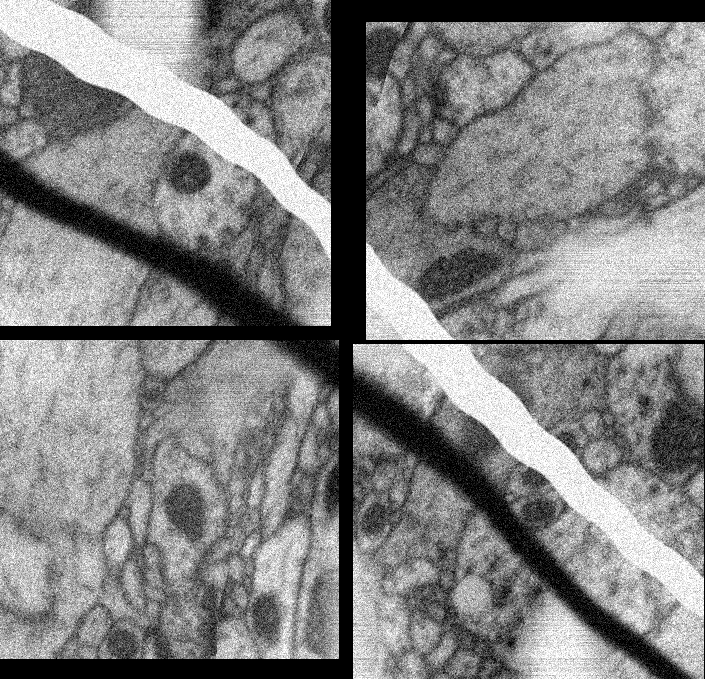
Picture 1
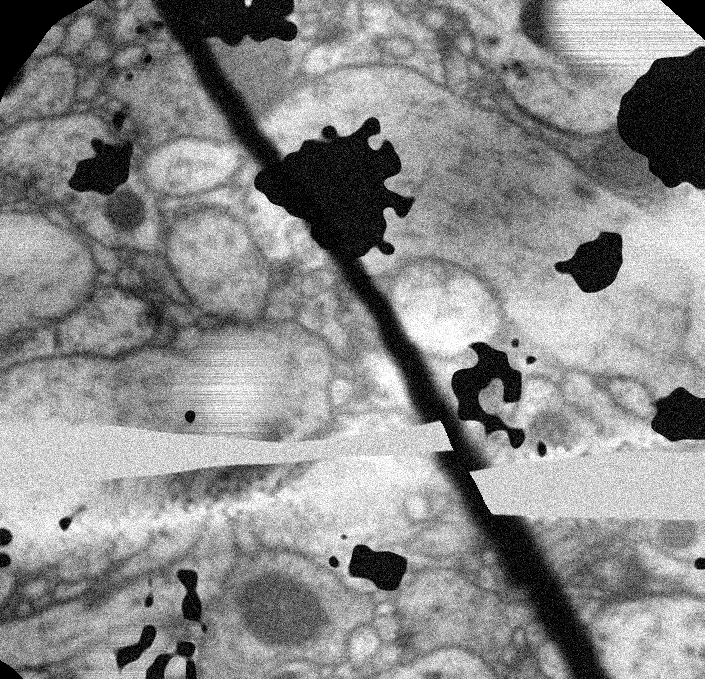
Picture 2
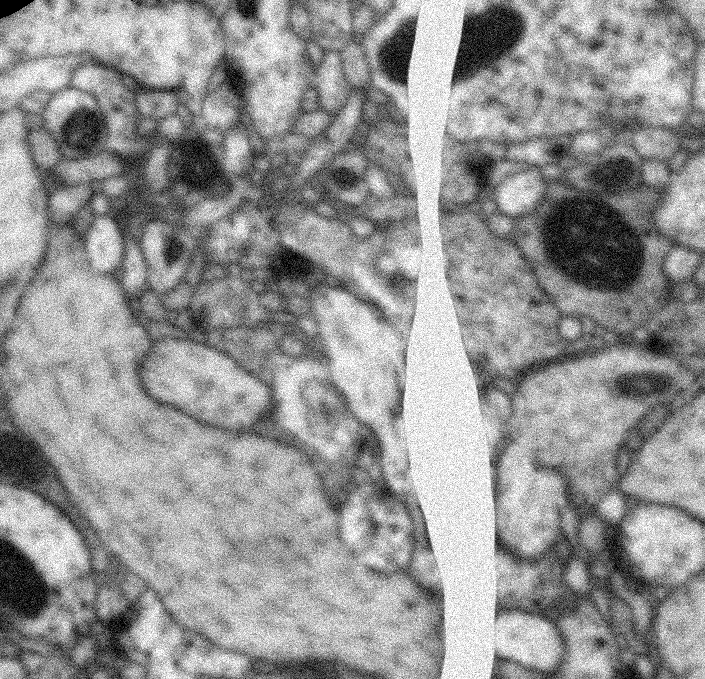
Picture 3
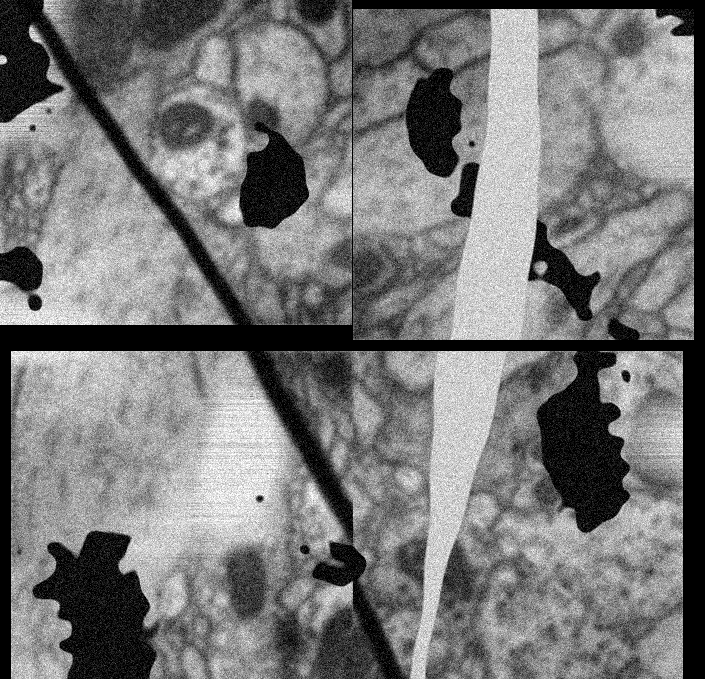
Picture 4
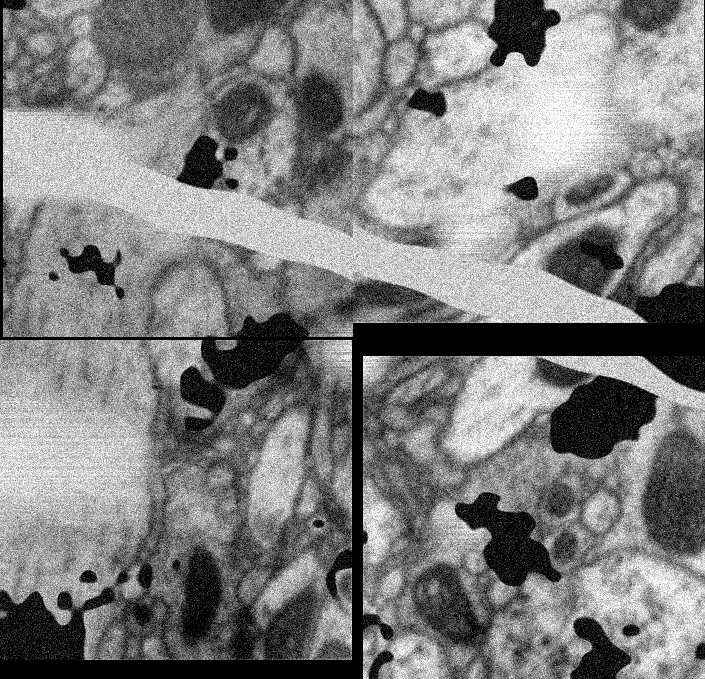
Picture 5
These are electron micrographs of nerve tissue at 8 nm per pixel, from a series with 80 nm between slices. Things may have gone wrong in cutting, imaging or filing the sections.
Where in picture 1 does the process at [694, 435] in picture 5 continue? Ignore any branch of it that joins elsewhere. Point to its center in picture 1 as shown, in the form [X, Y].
[672, 439]

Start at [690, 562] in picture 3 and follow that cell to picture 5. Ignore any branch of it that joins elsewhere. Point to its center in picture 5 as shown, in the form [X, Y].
[466, 50]

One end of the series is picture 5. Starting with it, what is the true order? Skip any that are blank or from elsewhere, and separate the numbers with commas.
5, 4, 1, 2, 3

